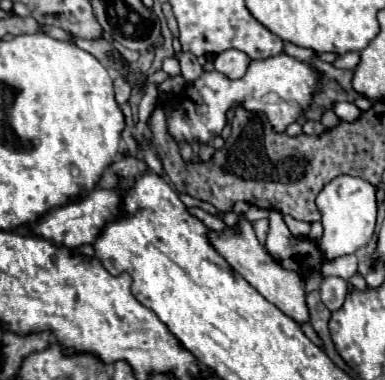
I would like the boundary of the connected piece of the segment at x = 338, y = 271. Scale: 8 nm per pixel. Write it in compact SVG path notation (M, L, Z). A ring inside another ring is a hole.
M347 254L347 256L339 256L335 260L323 260L321 264L323 274L325 276L339 276L339 278L351 278L357 272L357 256L355 254Z

